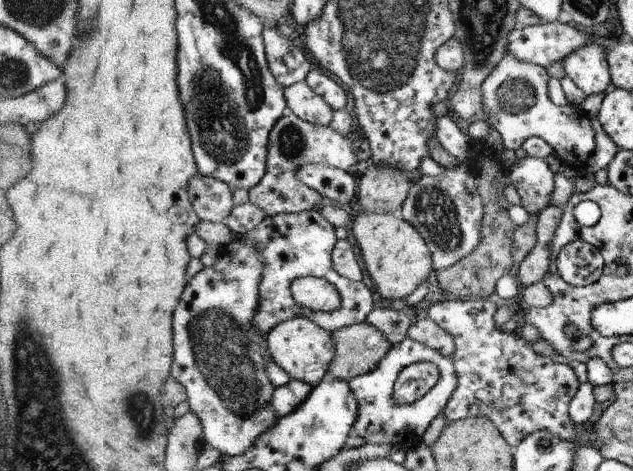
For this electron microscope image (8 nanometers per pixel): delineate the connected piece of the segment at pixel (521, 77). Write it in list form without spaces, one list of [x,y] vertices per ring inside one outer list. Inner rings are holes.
[[[510,52],[497,64],[483,86],[488,122],[500,133],[504,149],[518,150],[530,137],[540,137],[553,147],[553,154],[564,164],[585,173],[584,166],[596,148],[590,116],[578,106],[558,105],[549,96],[549,76],[543,66],[514,58]]]

